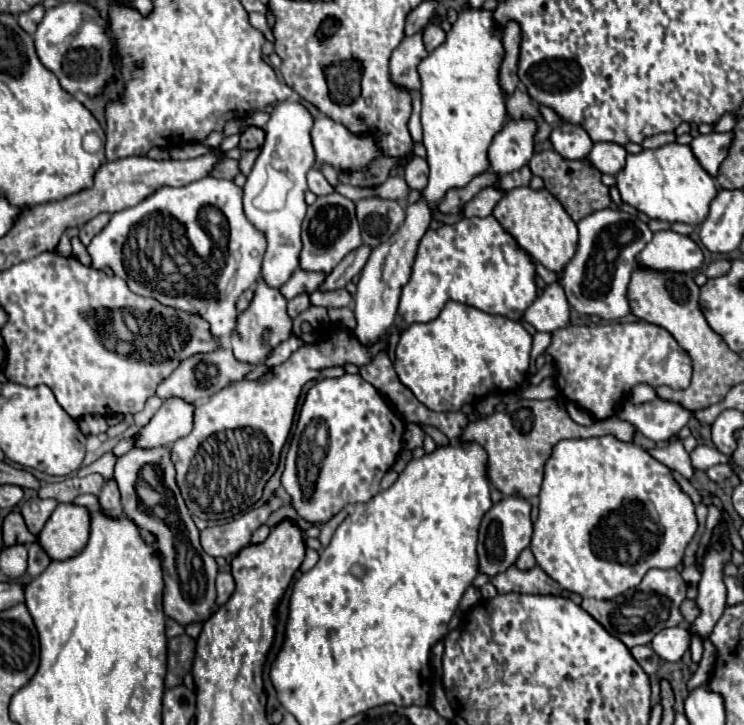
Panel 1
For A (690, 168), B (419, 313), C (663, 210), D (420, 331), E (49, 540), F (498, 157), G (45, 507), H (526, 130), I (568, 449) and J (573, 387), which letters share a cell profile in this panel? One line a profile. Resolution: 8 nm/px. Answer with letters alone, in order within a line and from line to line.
A C
B
D
E
F H
G
I
J

